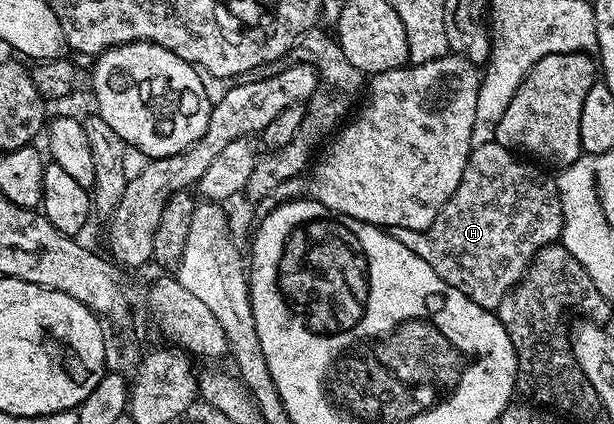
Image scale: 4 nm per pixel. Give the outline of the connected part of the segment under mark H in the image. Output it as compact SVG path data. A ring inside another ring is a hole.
M495 140L474 146L457 191L430 227L393 230L395 238L413 255L421 255L449 287L457 287L461 295L473 299L482 309L498 310L503 296L522 279L537 251L556 244L563 236L558 184L547 181L542 168L523 161Z

